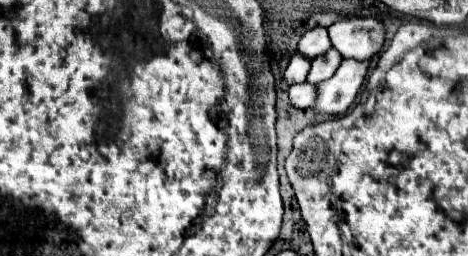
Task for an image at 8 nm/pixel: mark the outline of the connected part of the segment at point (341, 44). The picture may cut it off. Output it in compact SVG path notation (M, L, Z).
M347 18L329 26L329 38L343 58L369 60L383 48L385 26L377 18Z

